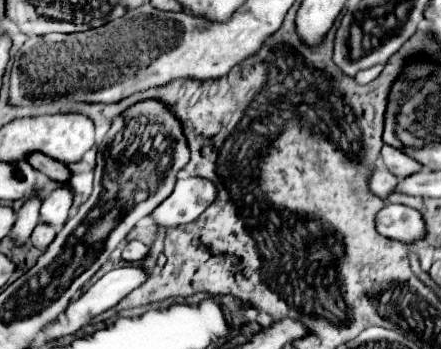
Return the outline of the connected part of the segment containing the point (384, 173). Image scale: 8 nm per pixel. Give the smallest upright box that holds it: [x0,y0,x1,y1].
[371,167,399,201]

